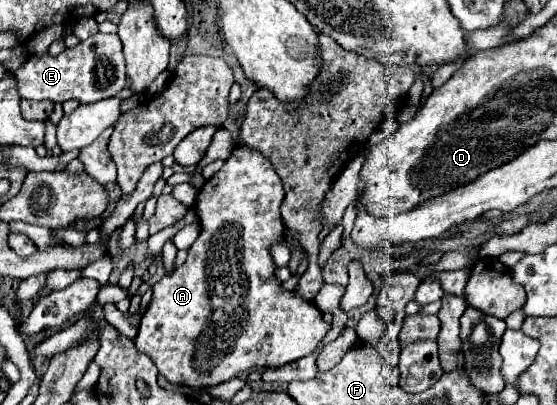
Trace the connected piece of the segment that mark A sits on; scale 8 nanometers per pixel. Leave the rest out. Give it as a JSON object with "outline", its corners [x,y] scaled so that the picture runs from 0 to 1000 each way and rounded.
{"outline":[[[417,370],[413,390],[402,400],[402,410],[377,444],[370,444],[370,454],[355,469],[348,519],[352,519],[355,548],[359,548],[359,583],[341,607],[334,647],[327,657],[320,657],[309,677],[294,681],[287,696],[276,701],[269,756],[259,770],[255,790],[251,790],[251,815],[248,815],[248,830],[244,830],[248,869],[262,874],[305,948],[327,948],[327,953],[341,953],[341,958],[373,958],[373,953],[381,958],[381,953],[391,953],[395,943],[406,943],[406,938],[413,938],[413,933],[420,933],[420,928],[427,928],[427,923],[434,923],[449,909],[467,909],[467,904],[499,909],[499,904],[510,904],[517,894],[528,894],[535,884],[546,884],[546,879],[560,874],[567,864],[567,854],[575,849],[575,840],[582,835],[582,825],[592,815],[592,800],[582,795],[582,785],[578,785],[575,765],[567,760],[567,751],[557,746],[557,741],[546,741],[528,716],[510,716],[506,696],[492,677],[496,652],[488,642],[485,617],[488,617],[488,602],[506,598],[510,578],[513,578],[513,553],[510,553],[506,528],[503,528],[506,494],[510,494],[506,449],[499,440],[499,430],[492,425],[488,405],[463,370]]]}

